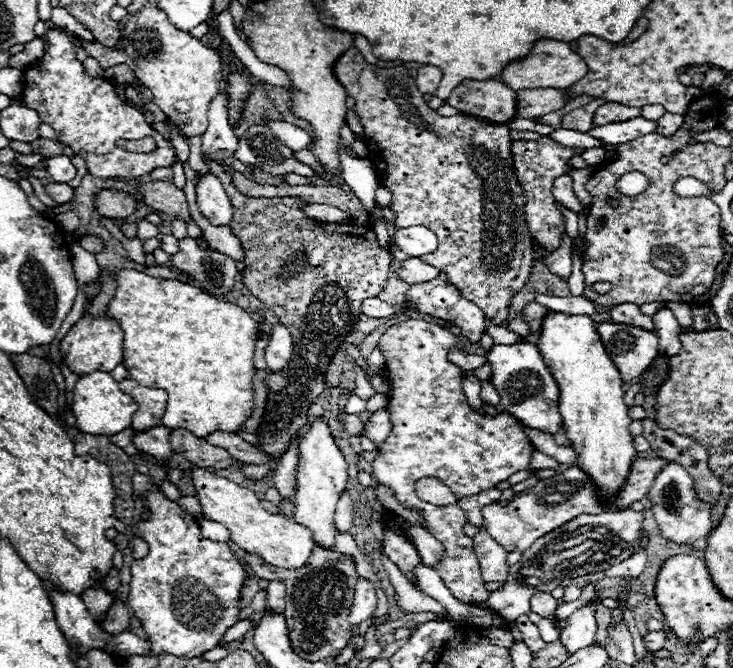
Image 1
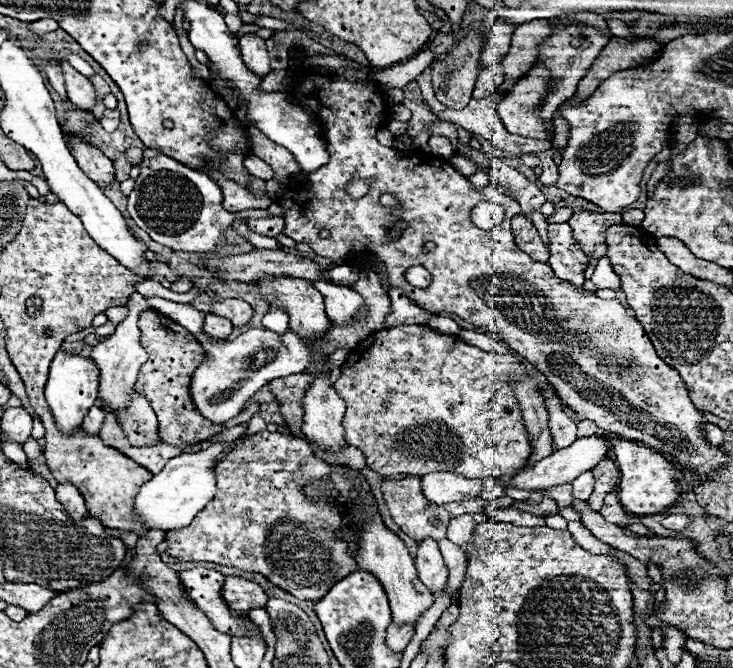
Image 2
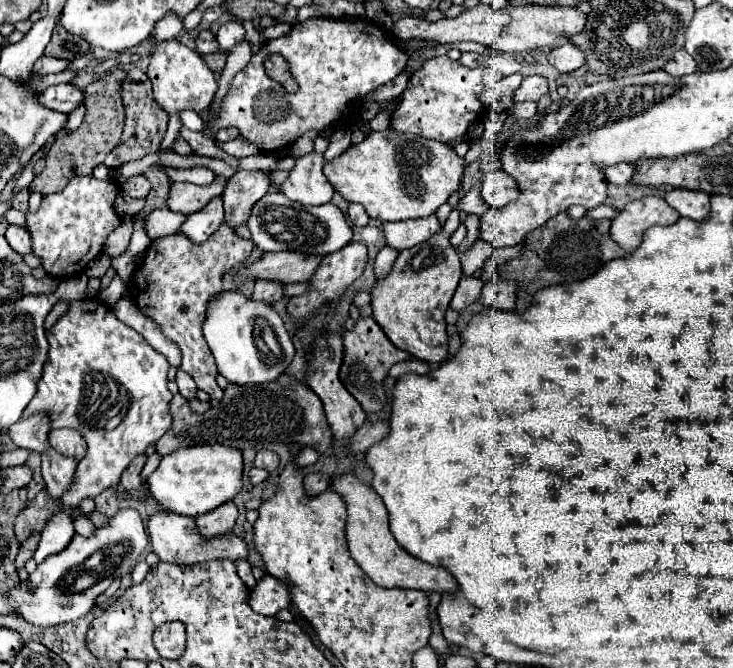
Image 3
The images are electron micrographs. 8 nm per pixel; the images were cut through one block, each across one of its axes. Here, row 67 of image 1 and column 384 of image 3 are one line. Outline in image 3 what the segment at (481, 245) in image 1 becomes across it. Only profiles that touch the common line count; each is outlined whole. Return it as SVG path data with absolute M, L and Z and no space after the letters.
M372 316L360 318L356 326L348 332L344 332L344 360L340 366L340 382L344 388L360 402L366 414L378 412L386 404L386 396L382 390L382 380L388 374L388 368L396 362L412 358L410 354L398 350L382 332L382 328L376 324Z

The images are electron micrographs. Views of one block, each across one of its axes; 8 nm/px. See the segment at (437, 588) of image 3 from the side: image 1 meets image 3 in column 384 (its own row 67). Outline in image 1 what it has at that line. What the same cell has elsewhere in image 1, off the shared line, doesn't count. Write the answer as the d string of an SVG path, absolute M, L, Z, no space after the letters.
M540 40L532 48L532 52L522 62L512 62L502 72L502 82L508 84L512 90L530 90L530 88L570 88L578 80L586 76L588 68L586 62L566 44L554 40Z

